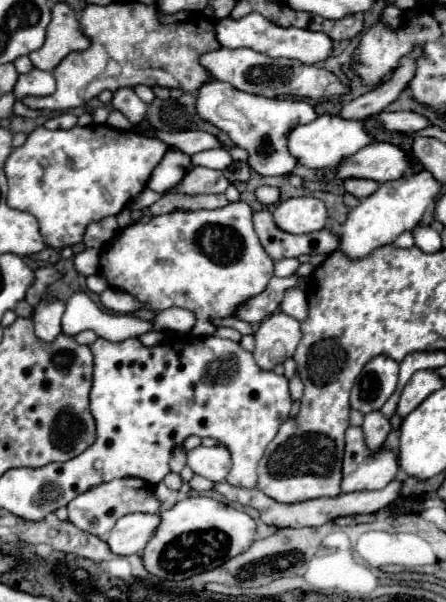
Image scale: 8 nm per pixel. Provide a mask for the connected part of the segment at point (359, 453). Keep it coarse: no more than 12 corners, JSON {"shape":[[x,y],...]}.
{"shape":[[347,428],[341,492],[381,490],[397,476],[393,452],[369,454]]}

